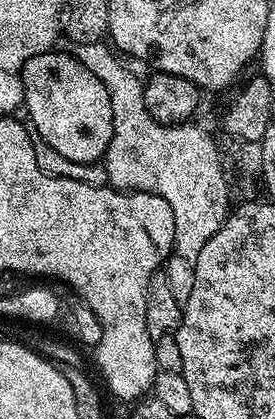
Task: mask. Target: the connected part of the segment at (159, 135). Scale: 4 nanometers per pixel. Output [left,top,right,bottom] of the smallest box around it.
[73,42,229,261]

